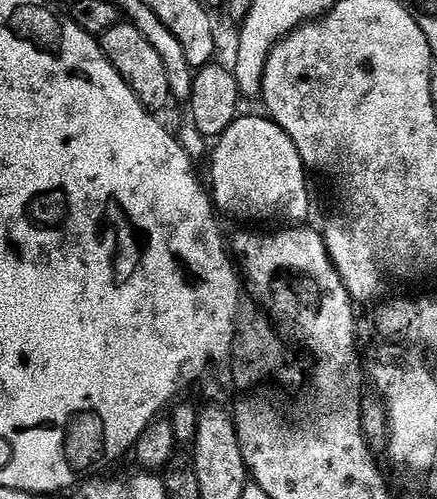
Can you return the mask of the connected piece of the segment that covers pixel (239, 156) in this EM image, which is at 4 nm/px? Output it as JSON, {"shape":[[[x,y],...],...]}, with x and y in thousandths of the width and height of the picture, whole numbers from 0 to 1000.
{"shape":[[[606,230],[545,232],[490,291],[485,405],[508,433],[547,443],[643,443],[661,451],[693,451],[709,441],[707,347],[668,277],[625,238]]]}

